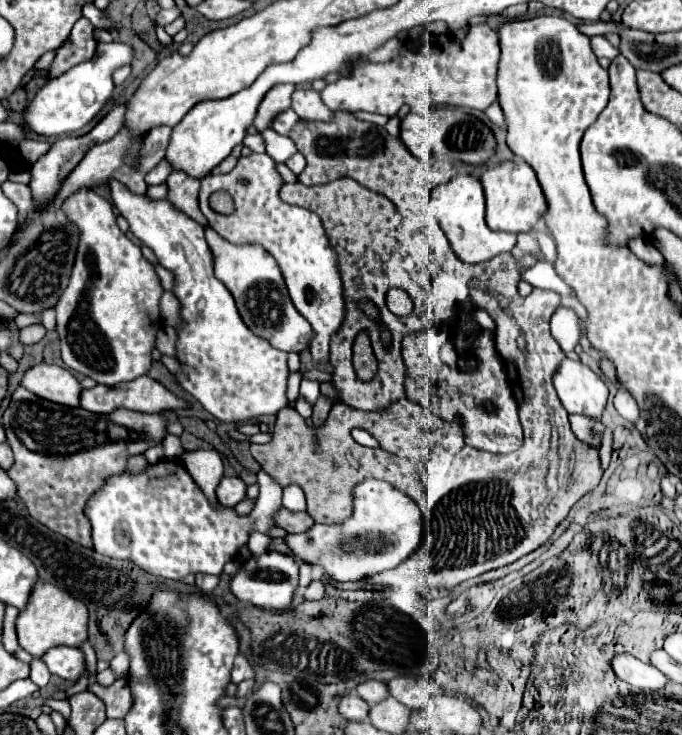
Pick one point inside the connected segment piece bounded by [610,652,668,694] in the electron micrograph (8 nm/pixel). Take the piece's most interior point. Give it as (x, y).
(640, 674)

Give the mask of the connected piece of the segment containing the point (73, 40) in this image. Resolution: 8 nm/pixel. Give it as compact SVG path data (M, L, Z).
M80 18L70 34L70 40L58 48L56 58L52 62L52 66L48 68L48 80L58 78L60 74L68 72L72 66L80 64L80 62L88 62L88 58L92 58L92 54L96 54L96 38L94 38L94 26L90 24L90 20Z

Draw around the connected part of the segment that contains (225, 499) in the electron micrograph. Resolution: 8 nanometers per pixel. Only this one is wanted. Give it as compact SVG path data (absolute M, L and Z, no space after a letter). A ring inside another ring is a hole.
M232 476L232 478L222 478L218 488L216 488L216 496L218 496L218 502L224 504L224 506L236 506L238 502L244 500L246 496L246 486L240 478Z

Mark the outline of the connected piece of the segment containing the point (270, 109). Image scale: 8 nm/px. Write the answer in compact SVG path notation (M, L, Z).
M272 86L272 90L268 90L268 94L264 96L264 102L260 102L260 110L256 114L256 122L252 122L252 126L262 134L272 118L276 114L280 114L280 110L288 110L290 108L290 96L296 90L296 86Z

